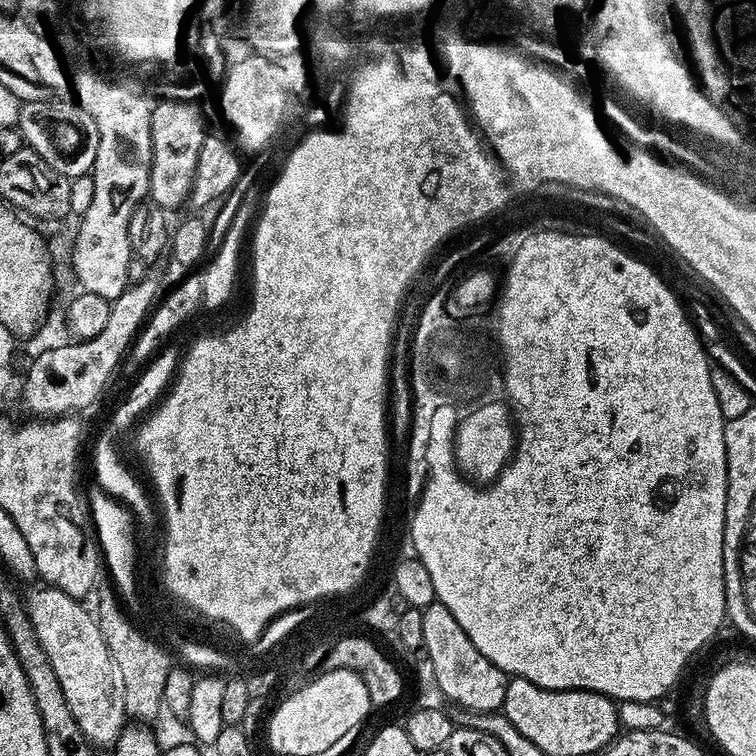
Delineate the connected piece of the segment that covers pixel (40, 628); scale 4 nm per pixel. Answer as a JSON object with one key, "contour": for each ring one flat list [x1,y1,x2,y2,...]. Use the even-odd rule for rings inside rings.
{"contour":[[39,586,26,596,26,605,34,632,46,652,65,692,66,704,92,746,115,745,126,723,123,704,123,682,114,659,99,634,95,615,84,609,79,599,47,586]]}

